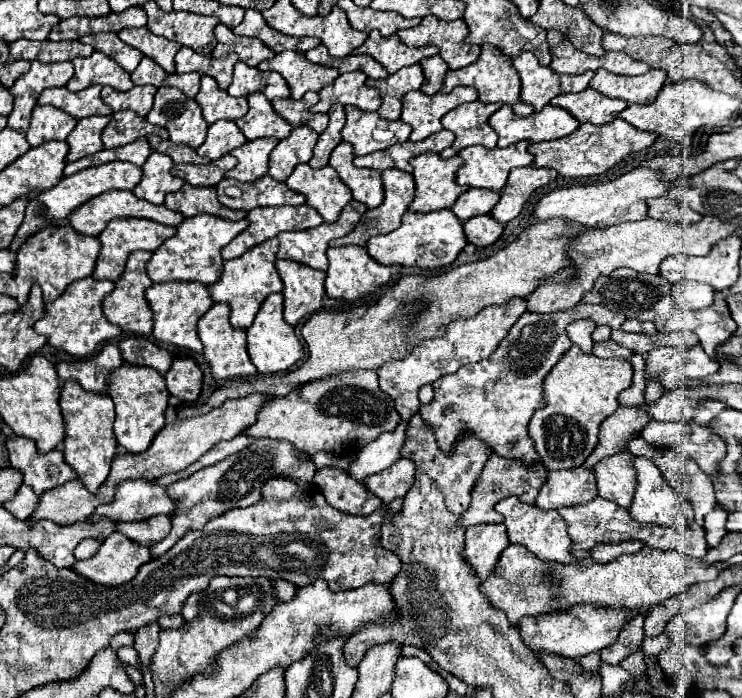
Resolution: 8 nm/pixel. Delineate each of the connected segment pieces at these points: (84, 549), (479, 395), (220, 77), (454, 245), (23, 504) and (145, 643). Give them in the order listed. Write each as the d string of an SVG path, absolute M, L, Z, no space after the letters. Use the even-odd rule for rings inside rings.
M84 538L84 540L76 546L76 550L74 550L76 560L88 560L88 558L92 558L92 556L98 552L100 544L102 544L100 538Z
M584 302L572 308L572 312L524 312L524 316L520 316L520 320L512 326L508 336L500 342L490 358L476 364L466 364L452 376L442 376L440 380L436 380L434 400L420 408L420 416L428 426L432 426L438 448L444 454L452 454L454 444L464 434L472 434L500 458L522 460L528 466L540 464L542 460L528 436L528 422L534 410L544 406L542 382L546 378L546 372L552 370L552 366L570 346L566 326L580 318L590 318L596 324L606 324L610 328L620 328L620 324L626 320L624 314L612 312L602 304L592 306Z
M234 52L226 54L222 58L214 58L212 66L208 70L208 76L212 76L222 90L226 90L228 84L230 84L230 80L232 80L232 68L234 68L236 62L238 62L238 56Z
M436 210L436 212L406 212L402 218L402 226L396 228L390 234L374 236L368 240L368 254L382 266L416 266L420 270L438 270L444 266L450 266L456 256L462 252L462 248L468 244L462 224L456 218L452 210Z
M22 484L20 486L20 490L18 490L18 494L16 494L16 498L12 498L12 500L8 500L6 504L4 504L4 508L10 512L10 514L14 514L16 518L20 518L20 520L26 520L28 516L32 516L34 512L36 512L36 504L40 502L40 496L30 488L30 486L26 486L26 484Z
M148 624L146 628L140 628L140 632L134 632L134 650L138 652L142 664L148 666L148 660L152 658L152 652L156 652L156 640L158 640L158 624Z

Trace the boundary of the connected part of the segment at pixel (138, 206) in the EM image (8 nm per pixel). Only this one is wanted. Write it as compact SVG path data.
M110 190L110 192L106 192L106 194L100 194L100 196L96 196L96 198L92 198L92 200L88 200L88 202L84 202L82 206L78 206L76 210L72 210L68 216L66 216L66 220L68 220L68 224L70 224L70 228L74 230L74 232L78 232L78 234L84 234L84 236L98 236L104 228L106 228L106 224L112 220L112 218L128 218L128 216L132 216L132 218L148 218L148 220L154 220L154 222L160 222L160 224L170 224L170 226L178 226L180 222L182 222L182 218L176 214L176 212L172 212L172 210L168 210L168 208L164 208L164 206L154 206L154 204L148 204L146 200L140 200L140 198L136 198L132 192L128 192L128 190Z

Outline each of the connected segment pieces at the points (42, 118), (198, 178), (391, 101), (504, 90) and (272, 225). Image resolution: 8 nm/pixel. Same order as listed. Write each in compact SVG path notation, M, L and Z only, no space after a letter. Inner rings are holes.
M34 106L28 128L28 144L32 148L50 142L50 140L66 140L66 136L74 130L76 120L66 112L60 112L52 106Z
M232 154L210 162L206 166L196 166L196 164L174 164L172 166L172 174L182 178L184 182L192 184L192 186L216 186L224 174L236 166L236 158Z
M420 64L400 68L396 74L390 74L384 80L368 80L368 86L376 88L382 96L382 106L378 114L386 120L398 120L402 112L402 96L410 90L418 90L424 80Z
M490 44L482 46L480 58L460 70L448 70L448 74L444 76L444 92L454 90L456 86L474 86L480 94L482 102L500 102L500 104L512 104L516 110L520 110L520 106L524 106L524 102L520 100L520 78L516 76L516 70L510 64L510 58L500 52L498 48L492 48Z
M278 206L260 208L260 242L278 236L284 230L308 230L316 228L322 216L312 206Z

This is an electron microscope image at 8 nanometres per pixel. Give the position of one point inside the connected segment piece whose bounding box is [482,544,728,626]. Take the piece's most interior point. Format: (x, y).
(521, 585)

